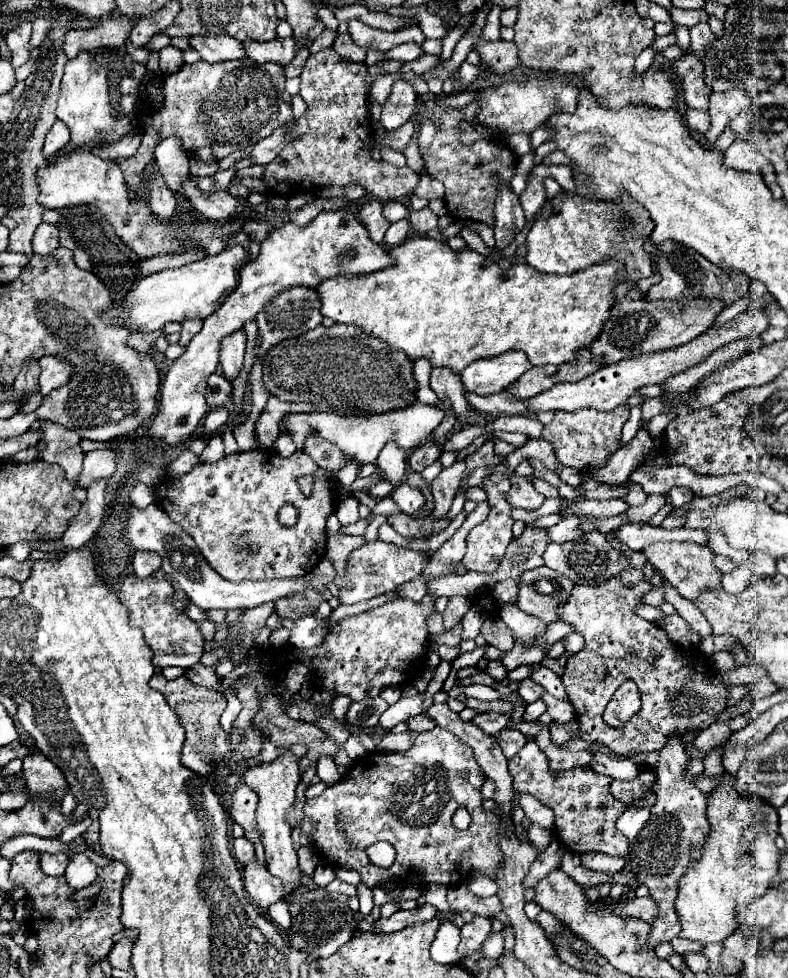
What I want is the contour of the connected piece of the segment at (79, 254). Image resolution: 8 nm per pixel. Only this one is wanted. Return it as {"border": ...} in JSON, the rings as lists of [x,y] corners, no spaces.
{"border":[[[76,248],[76,250],[74,250],[74,262],[76,262],[76,266],[78,266],[78,268],[88,272],[92,271],[92,260],[85,250],[80,250],[80,248]]]}

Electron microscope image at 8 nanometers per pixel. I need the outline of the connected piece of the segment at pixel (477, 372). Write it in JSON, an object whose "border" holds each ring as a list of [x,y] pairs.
{"border":[[[510,350],[494,358],[474,360],[462,372],[462,382],[468,392],[490,396],[508,388],[508,384],[514,384],[530,368],[532,364],[524,352]]]}

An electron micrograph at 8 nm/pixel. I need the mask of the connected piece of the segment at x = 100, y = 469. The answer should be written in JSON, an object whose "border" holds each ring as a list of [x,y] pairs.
{"border":[[[94,450],[88,452],[84,458],[84,468],[80,476],[80,488],[86,488],[86,482],[98,480],[98,478],[110,478],[116,472],[120,456],[114,454],[112,450]]]}

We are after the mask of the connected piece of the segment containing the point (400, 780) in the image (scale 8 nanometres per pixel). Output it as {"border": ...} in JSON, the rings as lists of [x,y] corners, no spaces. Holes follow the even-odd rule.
{"border":[[[440,726],[434,728],[434,730],[428,730],[428,732],[420,732],[418,738],[416,738],[416,744],[414,744],[410,750],[406,750],[406,752],[374,752],[374,754],[368,754],[368,756],[364,756],[364,760],[356,760],[356,762],[350,766],[350,770],[342,776],[340,782],[336,782],[334,786],[328,786],[320,796],[306,800],[304,812],[306,812],[306,816],[310,818],[310,822],[312,822],[312,826],[314,826],[314,838],[312,838],[312,840],[314,840],[313,848],[318,852],[322,862],[326,862],[326,864],[330,864],[330,866],[336,865],[354,868],[354,870],[360,874],[362,882],[364,882],[366,886],[370,886],[370,888],[378,886],[378,884],[384,882],[384,880],[396,880],[396,882],[402,882],[402,884],[444,884],[444,886],[454,886],[454,884],[464,882],[464,880],[470,878],[472,874],[484,874],[484,876],[494,878],[496,870],[498,870],[500,864],[502,864],[502,850],[500,850],[500,846],[498,846],[500,820],[498,820],[498,816],[496,816],[494,812],[484,812],[484,810],[482,810],[480,786],[482,786],[484,780],[486,780],[486,776],[484,776],[482,768],[476,764],[476,760],[474,760],[474,756],[472,756],[472,750],[470,750],[464,742],[460,742],[458,736],[452,736],[452,732],[448,732],[448,730],[440,728]],[[460,806],[466,806],[466,810],[468,810],[470,816],[472,816],[470,828],[466,828],[466,830],[456,830],[456,828],[452,826],[452,816],[454,816],[454,812],[456,812]],[[346,838],[350,838],[350,840],[354,842],[354,850],[352,850],[352,852],[348,850],[350,844],[346,842]],[[380,840],[390,842],[390,844],[394,846],[394,850],[396,850],[396,860],[394,860],[394,864],[392,864],[390,868],[380,868],[380,866],[372,864],[370,858],[366,856],[366,848],[372,846],[374,842],[380,842]]]}

